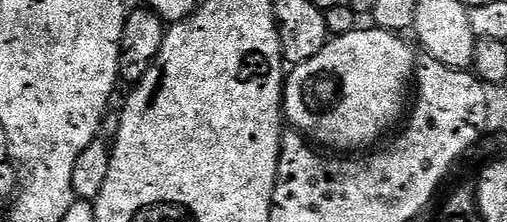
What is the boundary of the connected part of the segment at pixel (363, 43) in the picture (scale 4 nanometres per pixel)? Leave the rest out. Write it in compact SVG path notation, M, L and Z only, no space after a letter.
M357 29L329 38L322 53L310 57L310 61L295 64L287 72L284 80L284 119L321 148L337 147L340 153L371 148L375 144L372 142L382 138L396 122L399 124L405 114L404 98L410 95L417 56L412 55L411 49L400 40L403 38L397 32L371 30Z

